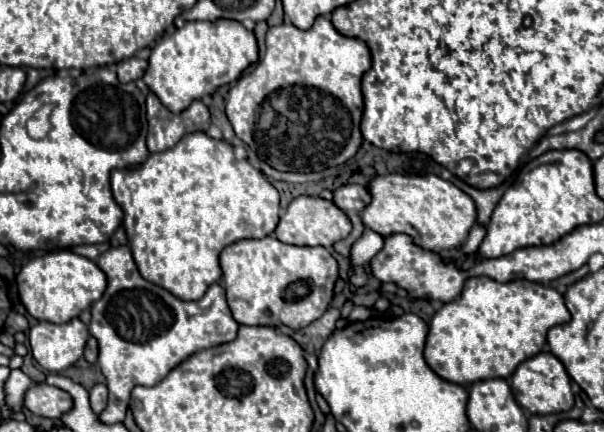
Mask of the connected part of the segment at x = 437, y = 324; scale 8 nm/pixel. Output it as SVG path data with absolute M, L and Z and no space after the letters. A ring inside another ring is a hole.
M472 276L464 282L460 298L446 302L430 322L426 338L424 358L426 364L444 380L468 386L486 378L508 378L526 358L538 354L546 344L546 334L558 324L570 322L570 312L564 306L564 298L550 286L542 286L530 280L496 282L488 276Z

